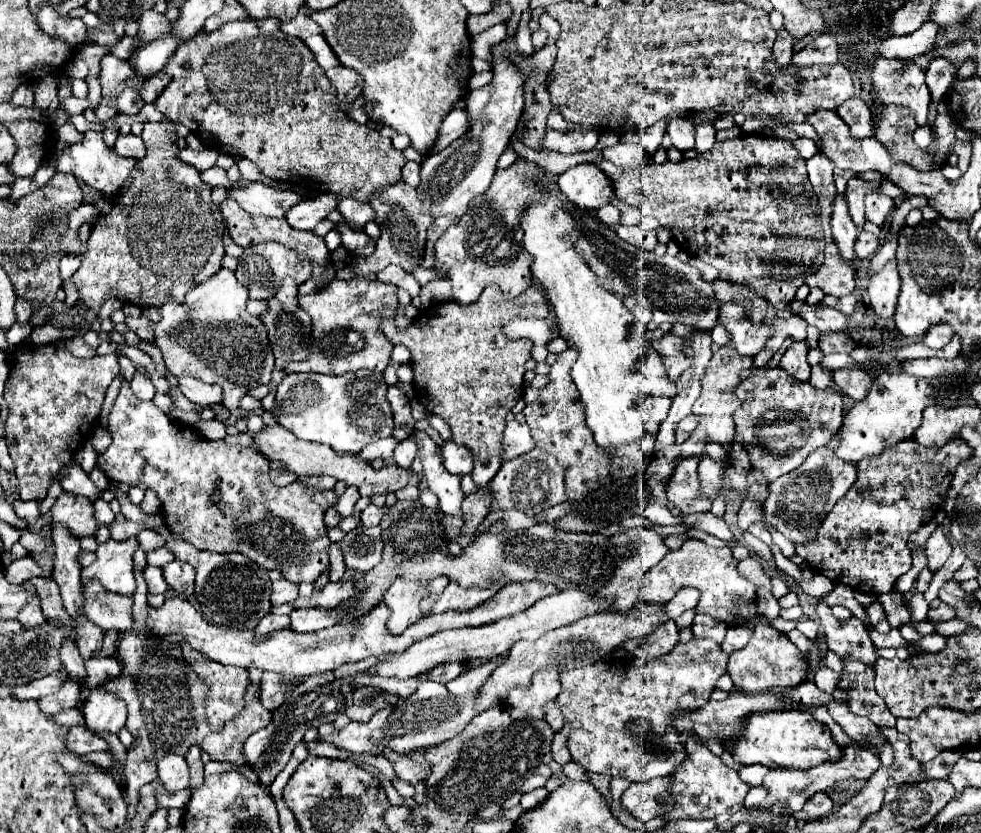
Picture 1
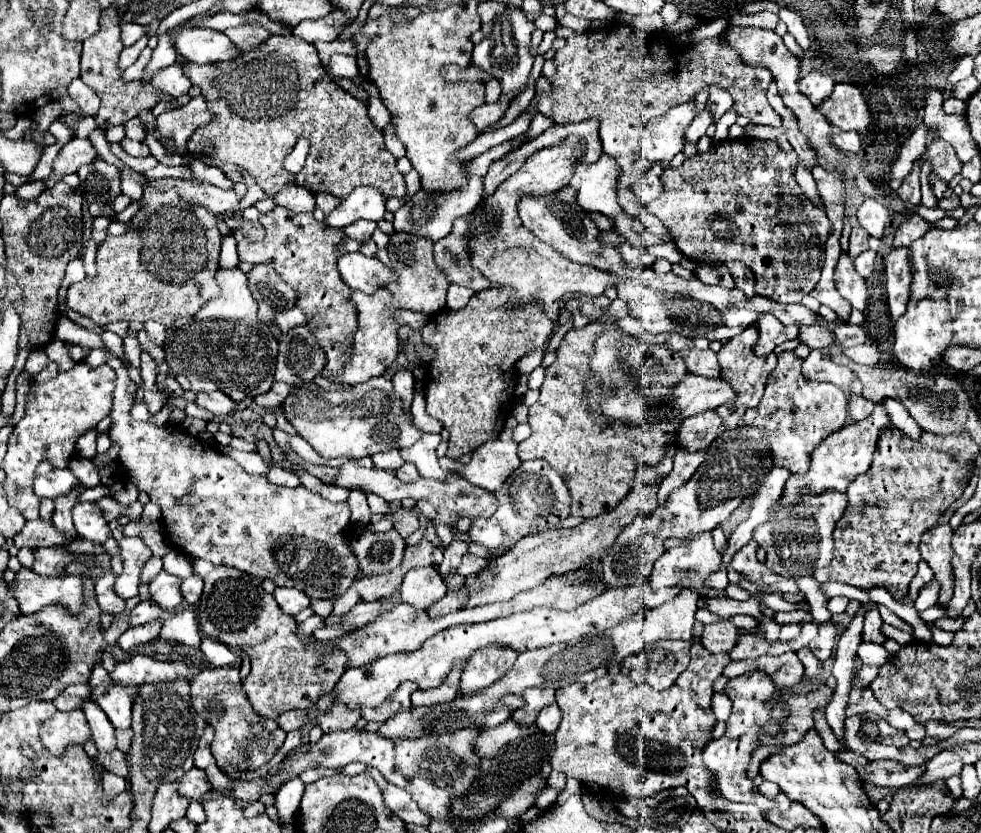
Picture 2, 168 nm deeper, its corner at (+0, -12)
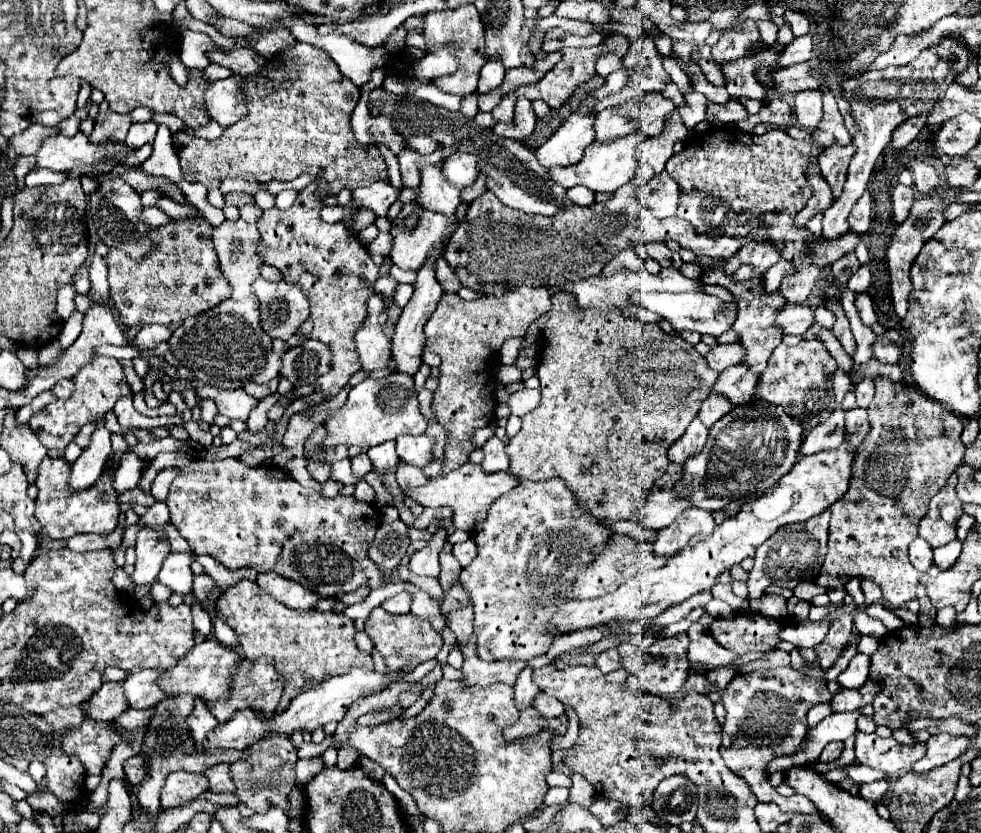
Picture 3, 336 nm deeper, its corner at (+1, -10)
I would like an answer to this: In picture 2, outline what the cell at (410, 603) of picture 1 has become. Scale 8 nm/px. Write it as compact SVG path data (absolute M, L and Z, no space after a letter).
M435 564L409 570L399 588L401 600L419 610L427 610L431 604L435 604L439 598L443 598L445 592L447 592L445 582L439 576Z

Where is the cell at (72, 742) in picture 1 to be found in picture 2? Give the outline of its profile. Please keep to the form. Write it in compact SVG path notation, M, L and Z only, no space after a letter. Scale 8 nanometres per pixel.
M115 750L115 752L111 752L111 754L99 754L97 760L99 760L99 764L101 764L105 770L109 770L109 772L121 776L121 778L127 778L127 776L129 776L127 760L125 760L125 754L123 754L123 752Z

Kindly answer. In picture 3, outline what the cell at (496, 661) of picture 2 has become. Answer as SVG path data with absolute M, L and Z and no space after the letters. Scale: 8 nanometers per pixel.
M520 478L520 484L516 488L502 494L502 498L498 498L490 506L482 530L472 536L478 546L478 556L460 574L460 582L470 594L474 608L478 658L488 662L528 662L536 656L546 654L552 644L552 636L546 632L546 624L558 604L562 604L562 600L542 606L538 598L554 598L554 594L558 594L558 590L570 582L578 566L594 560L594 554L604 548L610 534L612 532L606 526L594 522L592 516L578 506L576 498L560 478L550 478L542 482Z

